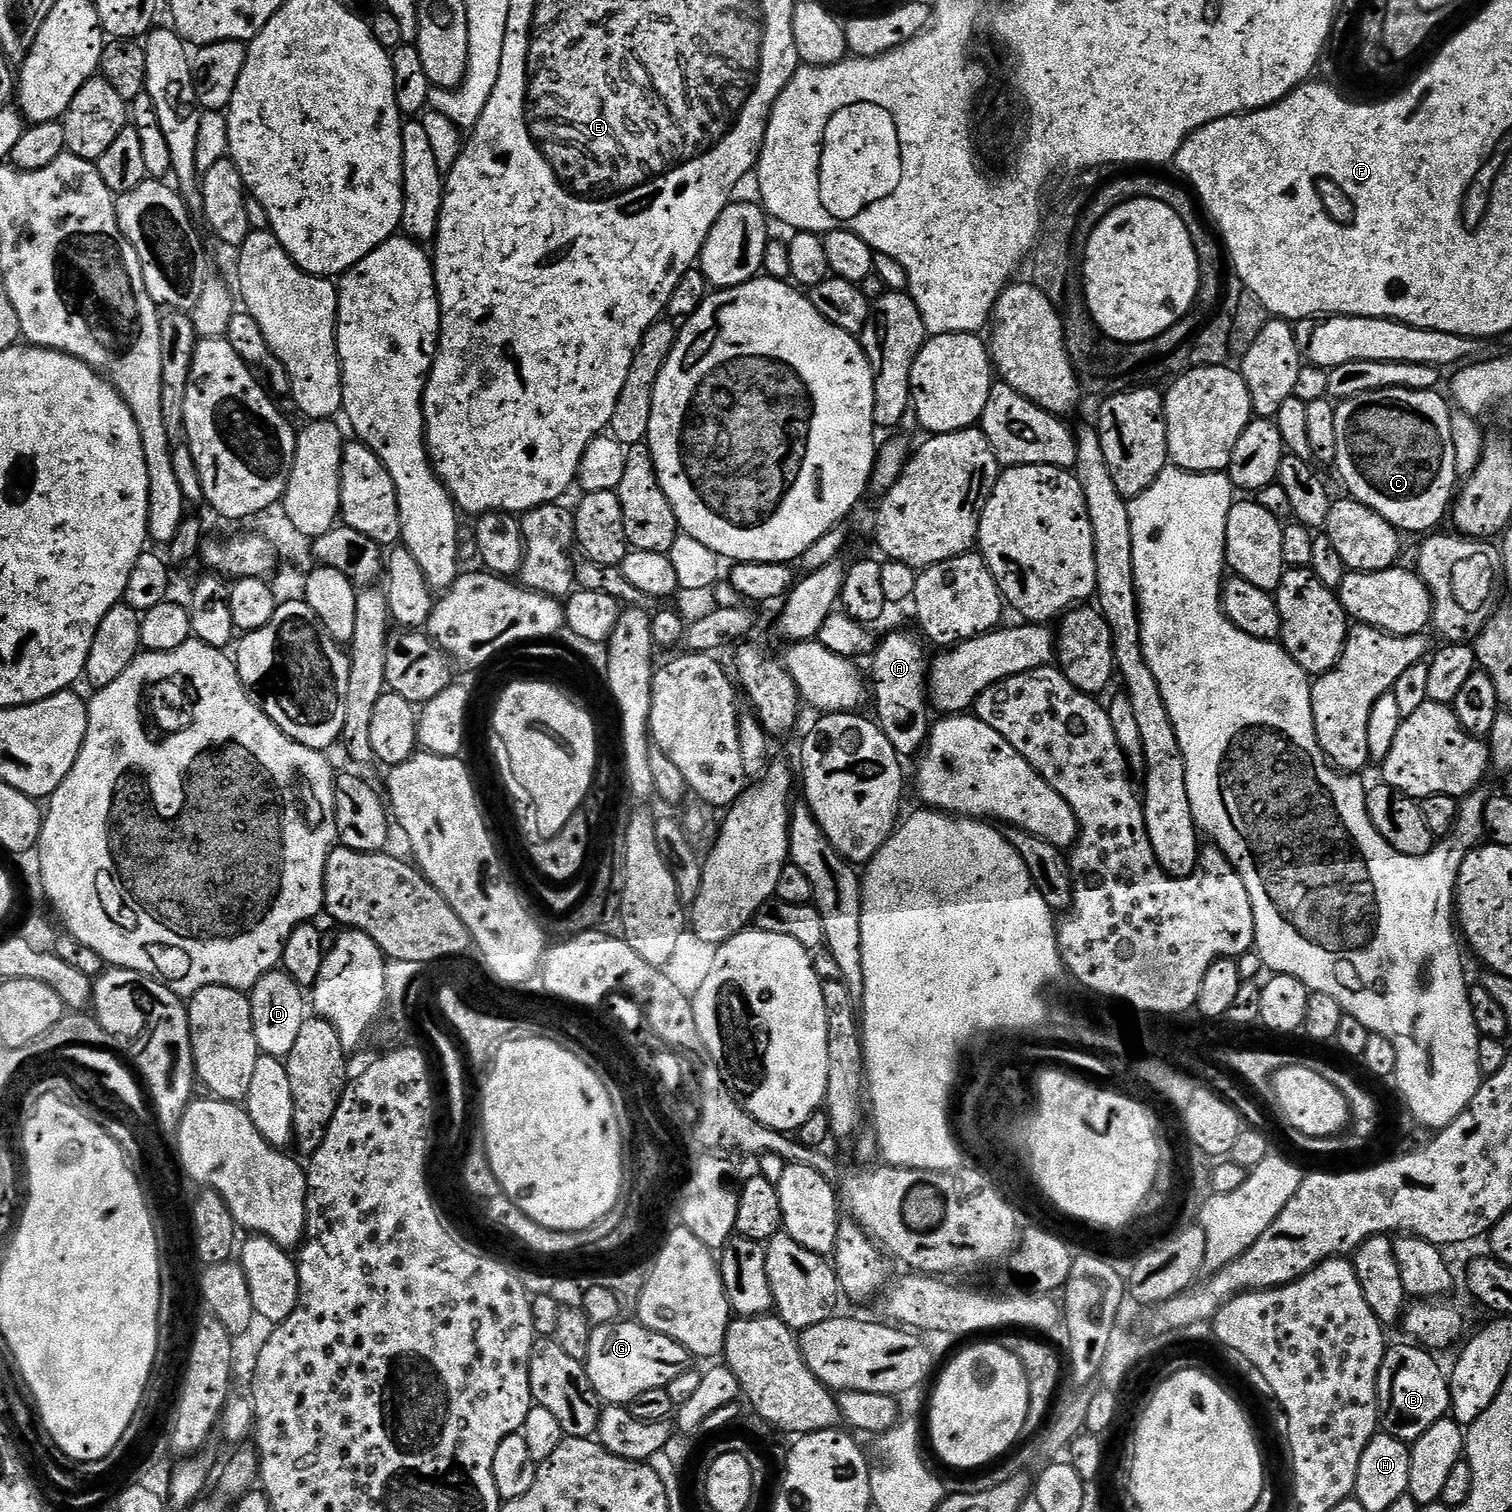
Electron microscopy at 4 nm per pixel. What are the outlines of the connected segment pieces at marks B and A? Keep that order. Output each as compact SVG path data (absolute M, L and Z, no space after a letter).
M1412 1342L1387 1349L1378 1374L1380 1395L1380 1428L1394 1438L1411 1442L1422 1438L1434 1422L1445 1419L1451 1409L1449 1377L1440 1369L1431 1351Z
M892 632L884 641L880 640L871 653L872 660L872 696L876 699L874 719L880 729L890 738L890 746L894 746L901 757L915 757L923 749L930 731L929 703L926 701L926 660L924 664L924 648L908 632Z

